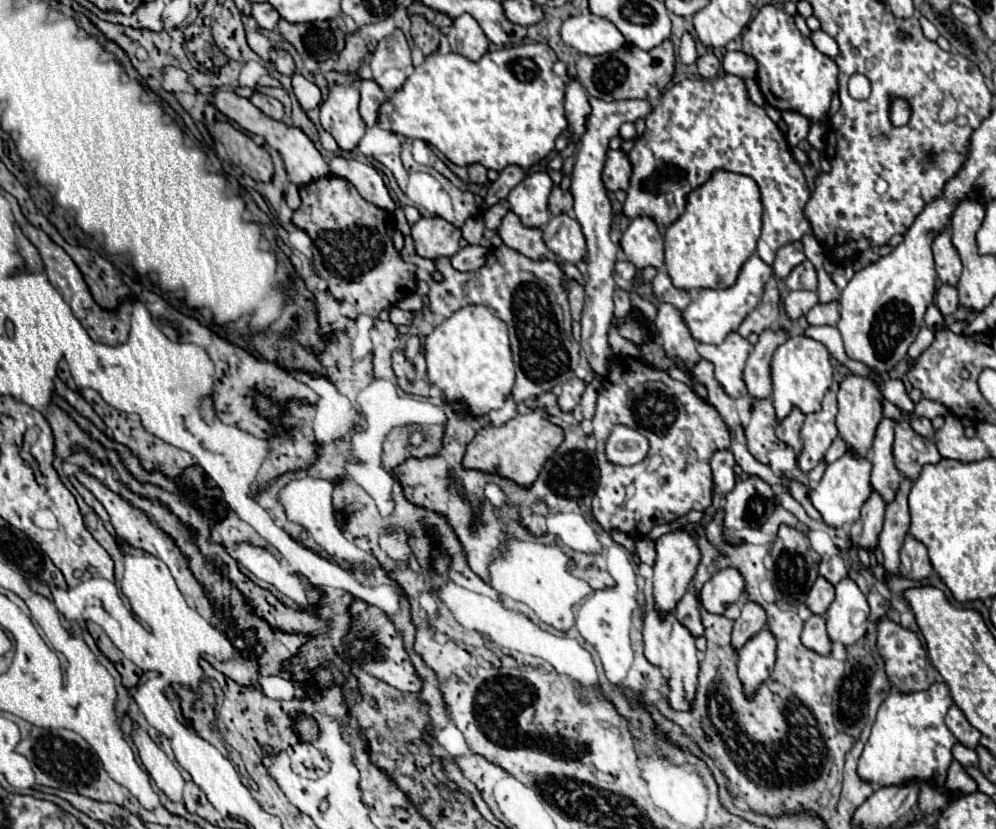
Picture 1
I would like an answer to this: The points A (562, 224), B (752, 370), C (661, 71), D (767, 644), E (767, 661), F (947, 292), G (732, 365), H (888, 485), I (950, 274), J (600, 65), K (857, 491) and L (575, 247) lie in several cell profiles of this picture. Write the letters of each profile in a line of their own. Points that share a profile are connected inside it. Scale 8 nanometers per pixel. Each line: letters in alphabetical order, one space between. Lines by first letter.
A L
B
C J
D E
F
G
H
I
K

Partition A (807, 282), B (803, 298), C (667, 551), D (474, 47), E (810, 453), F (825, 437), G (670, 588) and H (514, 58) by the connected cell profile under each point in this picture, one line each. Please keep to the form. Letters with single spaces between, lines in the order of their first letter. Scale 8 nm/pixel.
A
B
C G
D
E F
H

